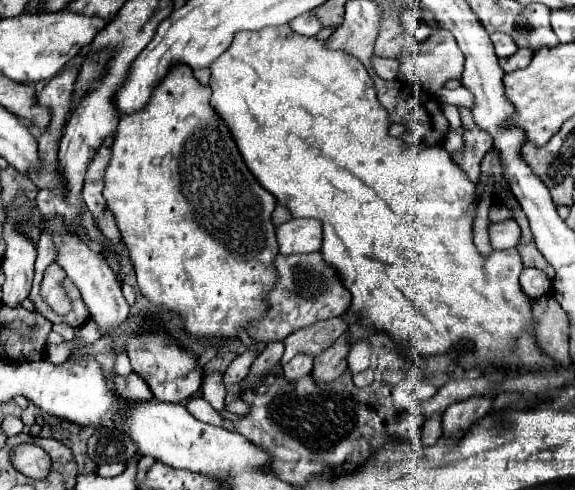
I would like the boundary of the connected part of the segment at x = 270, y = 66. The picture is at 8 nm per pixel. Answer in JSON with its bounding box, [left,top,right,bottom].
[210,26,558,372]

